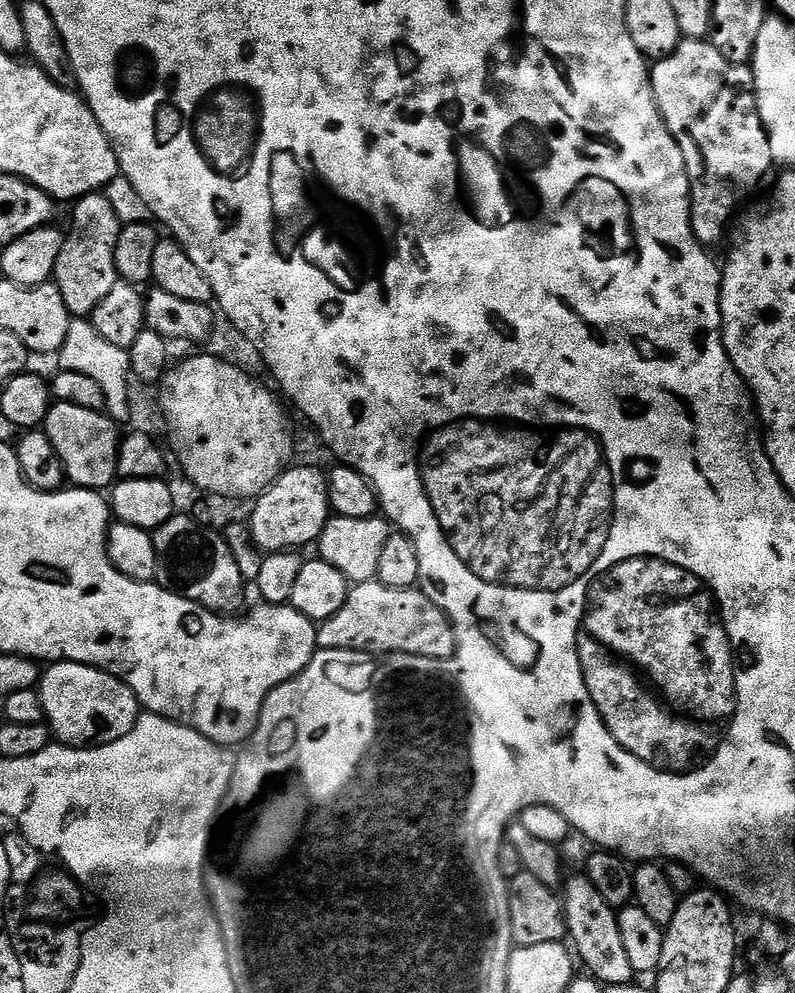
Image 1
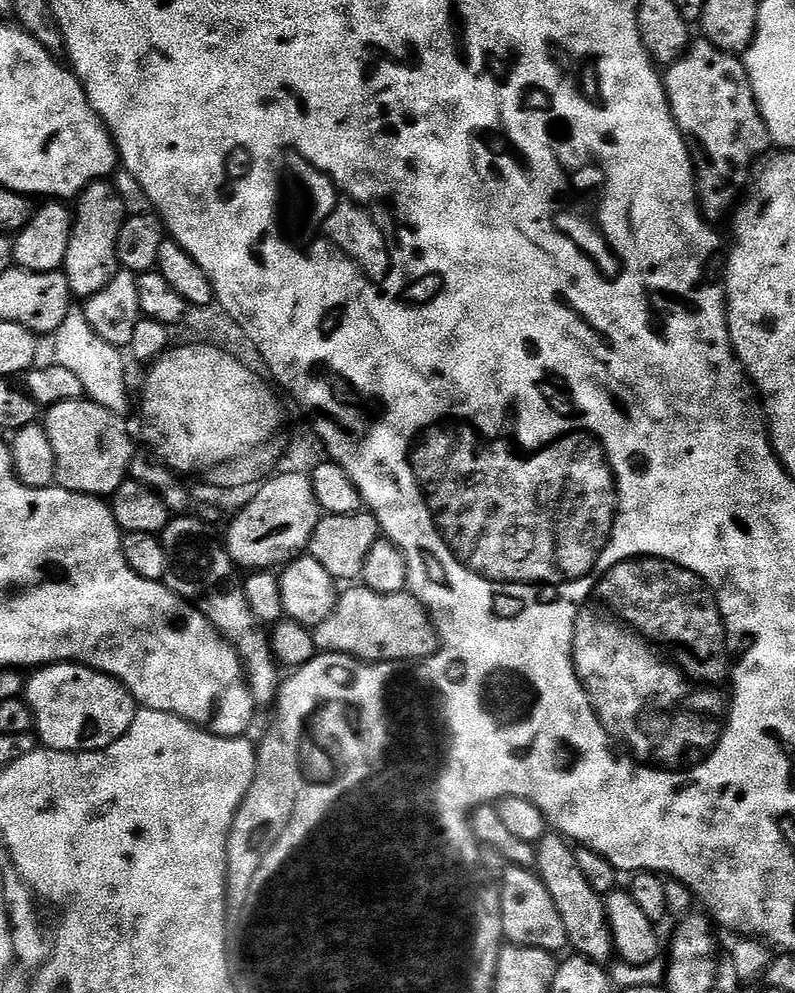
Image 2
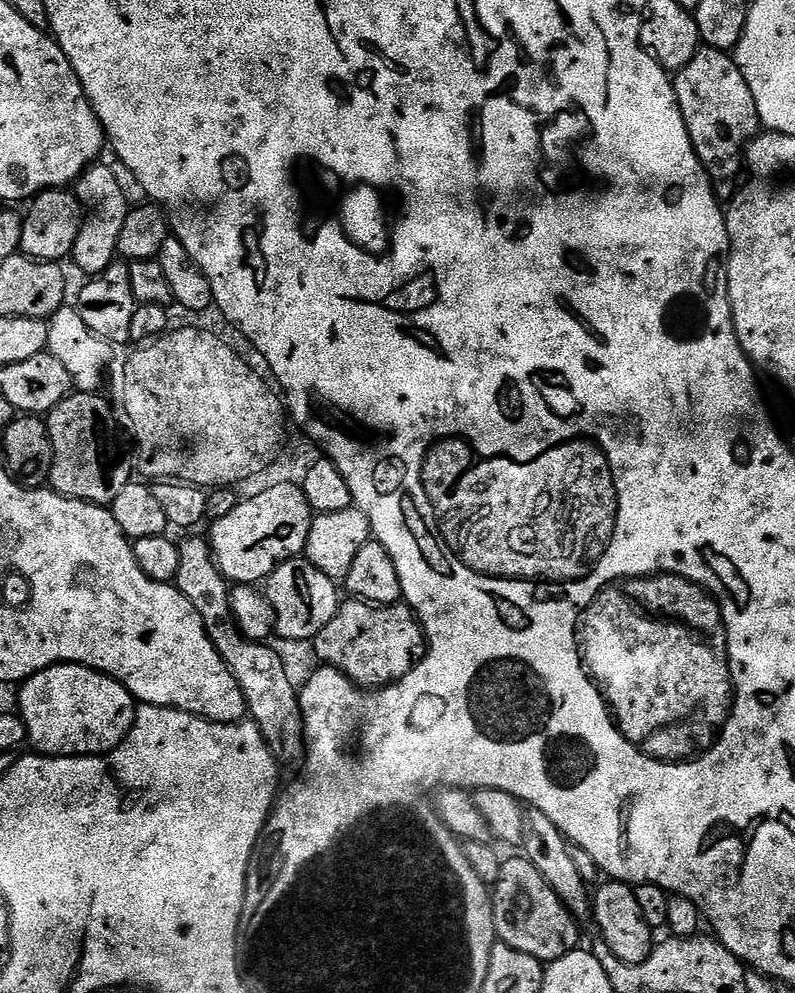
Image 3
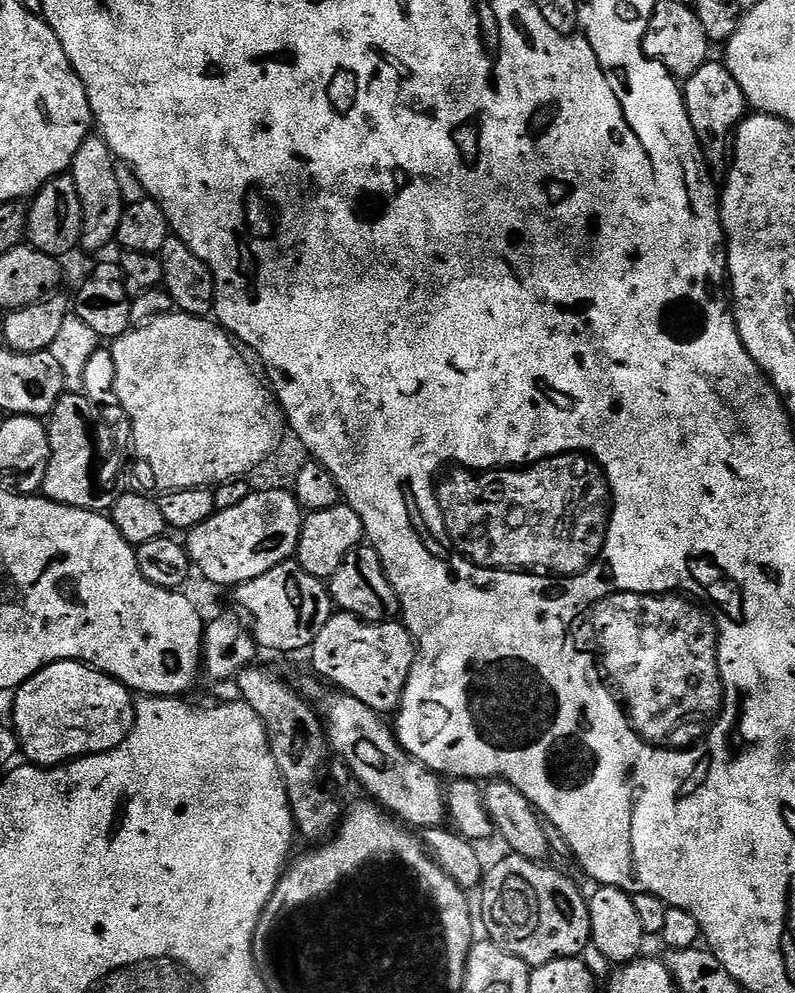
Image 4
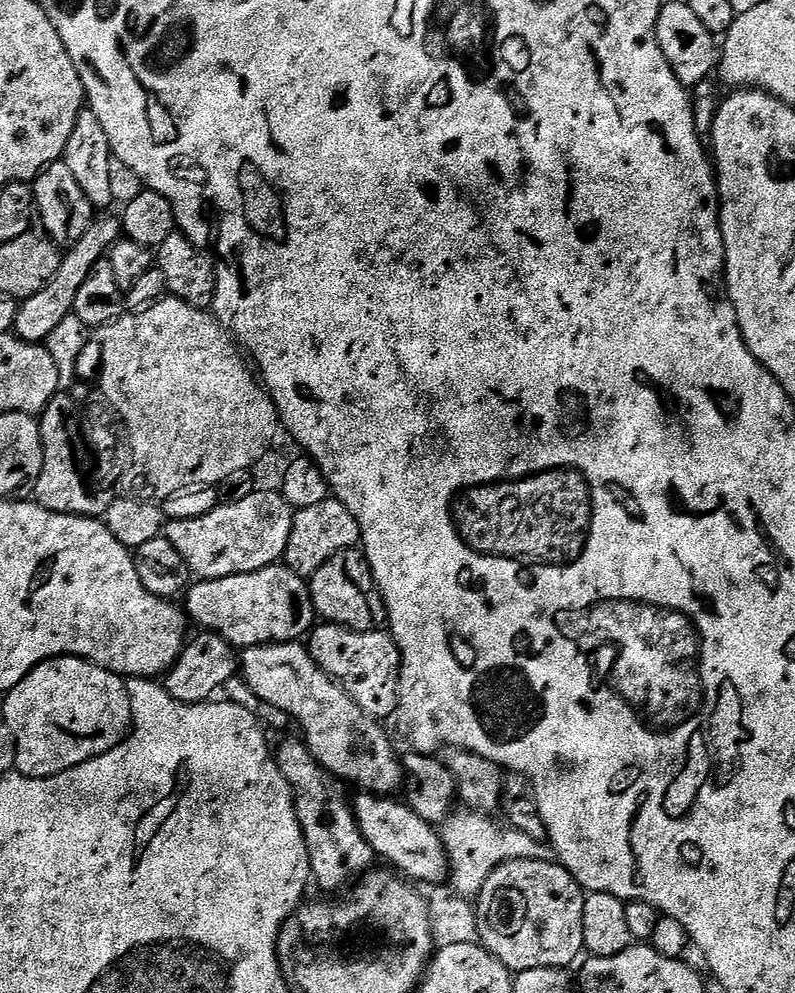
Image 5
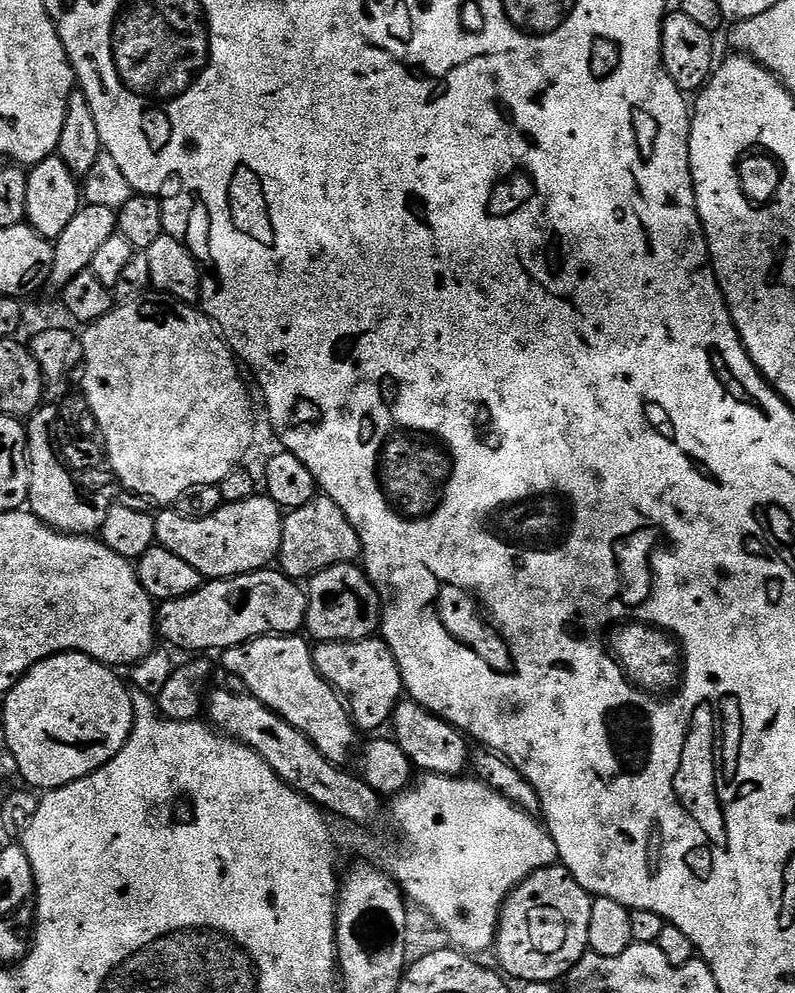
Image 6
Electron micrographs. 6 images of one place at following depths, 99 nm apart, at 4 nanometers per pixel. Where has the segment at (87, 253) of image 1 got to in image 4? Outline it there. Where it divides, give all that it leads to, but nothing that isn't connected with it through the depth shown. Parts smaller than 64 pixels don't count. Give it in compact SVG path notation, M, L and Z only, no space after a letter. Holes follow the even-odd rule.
M89 134L78 149L78 154L74 154L70 175L82 202L84 232L80 236L80 243L83 251L100 252L108 243L111 245L115 241L118 222L122 222L126 207L123 190L119 188L118 178L114 174L116 163L108 143L99 134Z

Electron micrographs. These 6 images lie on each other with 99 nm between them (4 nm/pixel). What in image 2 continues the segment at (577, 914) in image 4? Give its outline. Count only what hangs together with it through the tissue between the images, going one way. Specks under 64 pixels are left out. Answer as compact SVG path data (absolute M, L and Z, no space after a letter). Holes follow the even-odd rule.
M510 866L504 877L498 882L498 891L500 893L502 930L508 944L546 950L553 954L560 954L563 948L569 947L566 926L562 926L558 906L554 906L554 898L550 898L550 890L546 890L546 886L535 871Z

